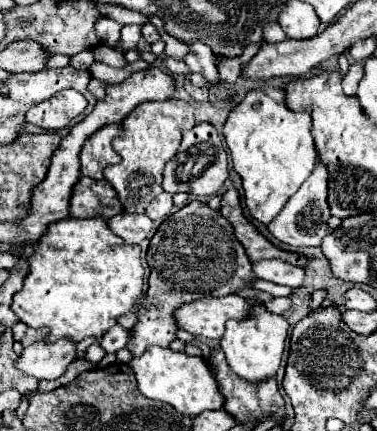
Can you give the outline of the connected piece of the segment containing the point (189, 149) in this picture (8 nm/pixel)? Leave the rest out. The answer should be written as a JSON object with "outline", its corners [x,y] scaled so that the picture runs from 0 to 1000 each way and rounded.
{"outline":[[[525,285],[515,299],[488,309],[472,355],[456,364],[451,378],[440,378],[430,434],[456,452],[488,443],[546,457],[578,448],[599,415],[605,415],[605,364],[589,341],[584,313],[562,285]]]}

